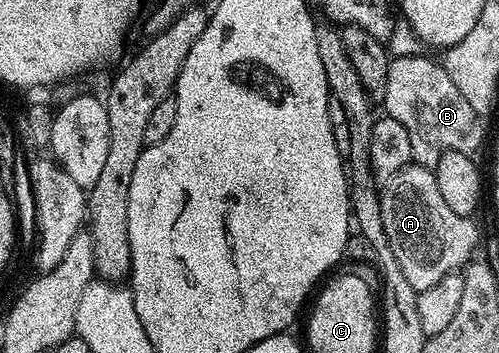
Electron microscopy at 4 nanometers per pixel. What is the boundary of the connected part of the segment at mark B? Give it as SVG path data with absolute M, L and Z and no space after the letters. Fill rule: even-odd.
M397 57L388 67L388 83L384 98L385 116L396 119L396 123L408 131L412 143L412 161L431 171L446 153L477 154L482 145L483 118L460 95L456 83L448 79L448 71L437 60L430 57Z

